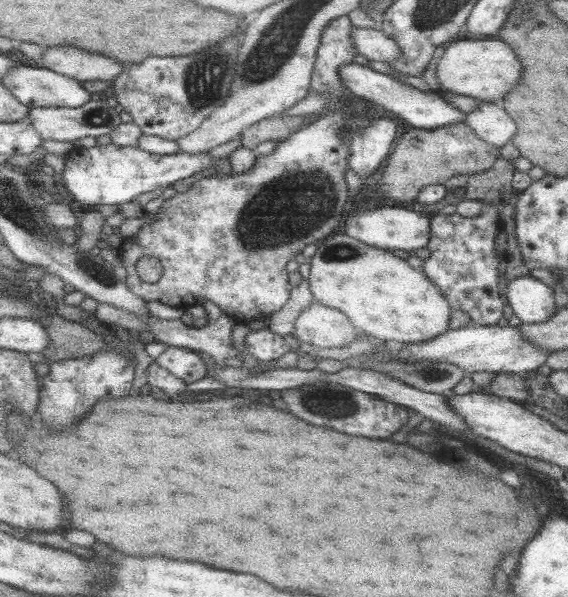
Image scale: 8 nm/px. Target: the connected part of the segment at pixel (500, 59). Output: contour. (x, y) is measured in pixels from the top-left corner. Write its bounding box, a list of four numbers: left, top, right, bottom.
[436,36,523,102]

